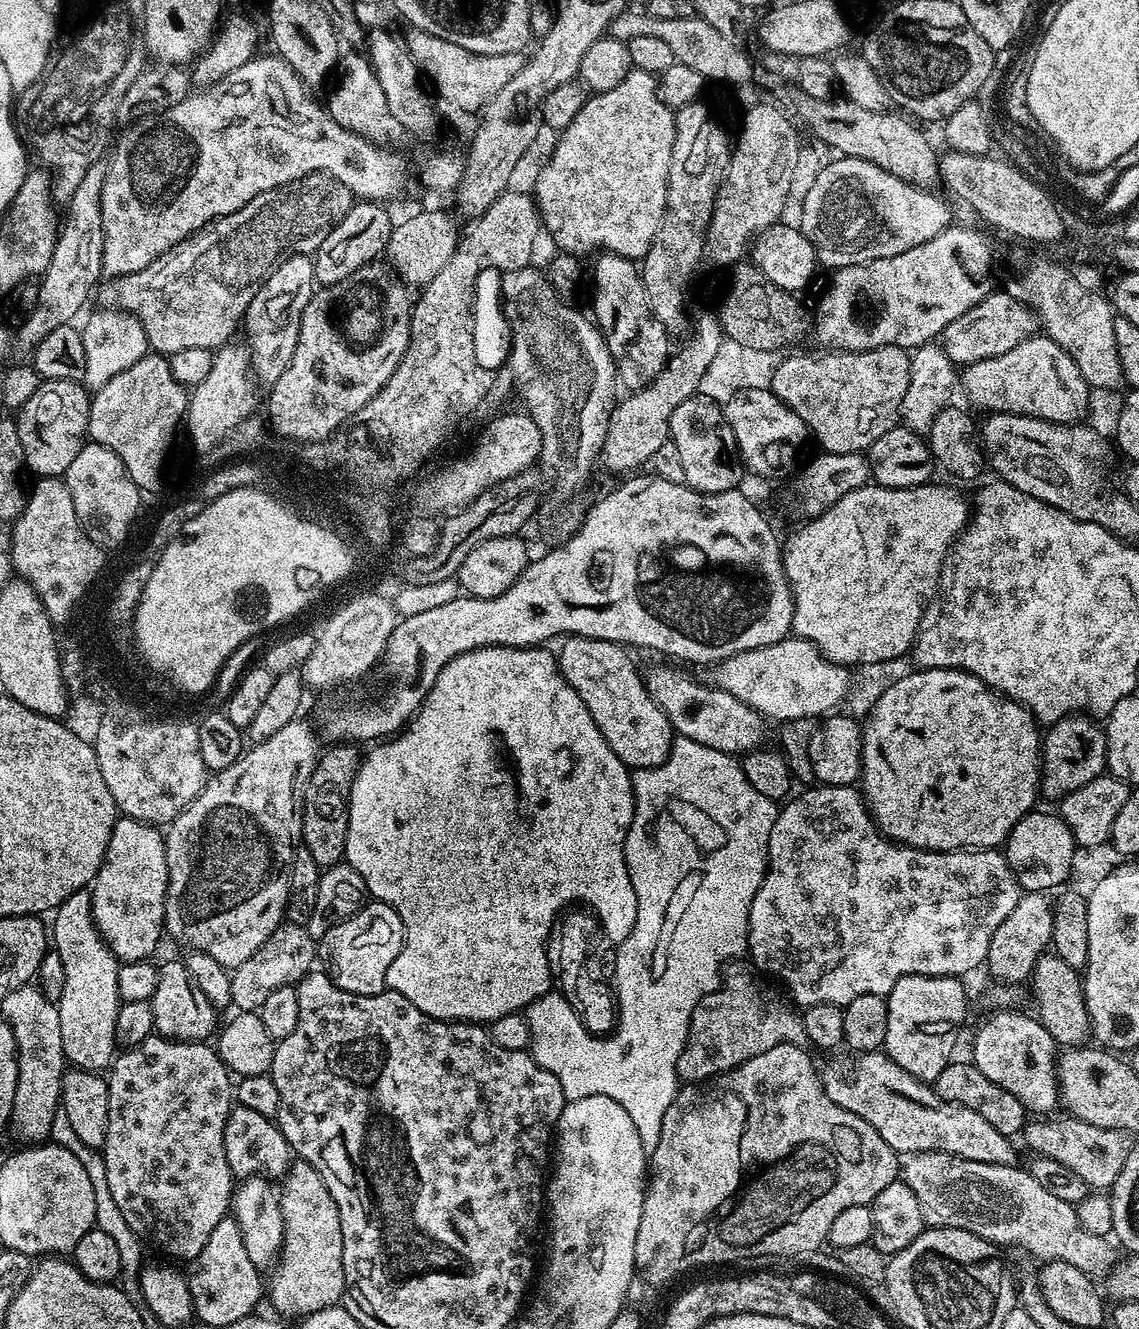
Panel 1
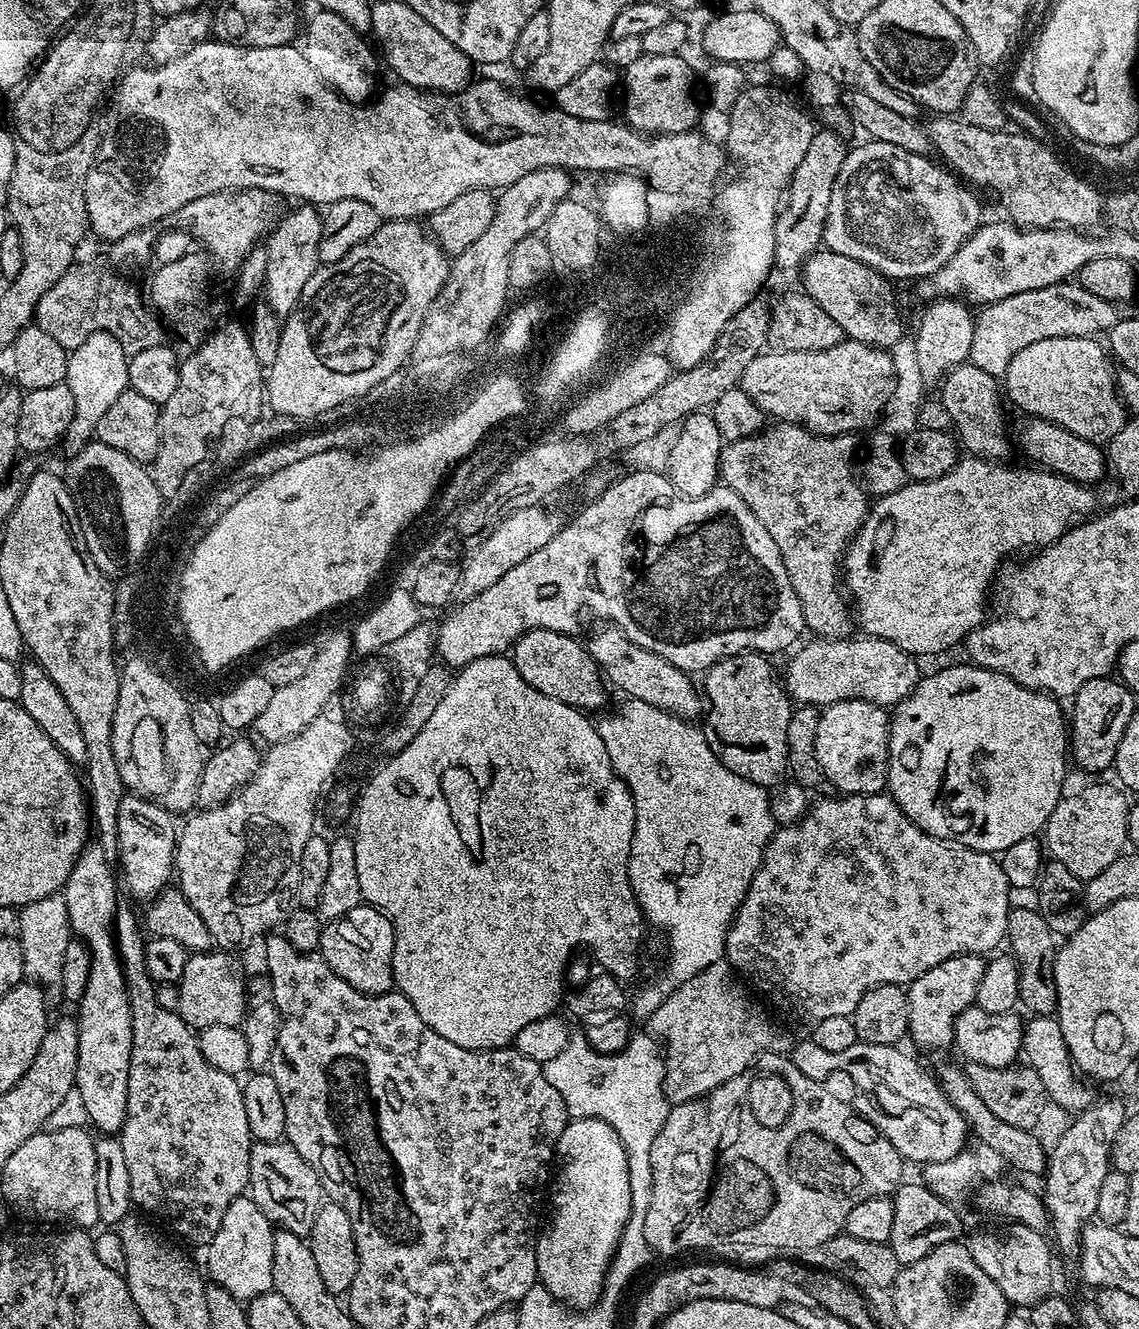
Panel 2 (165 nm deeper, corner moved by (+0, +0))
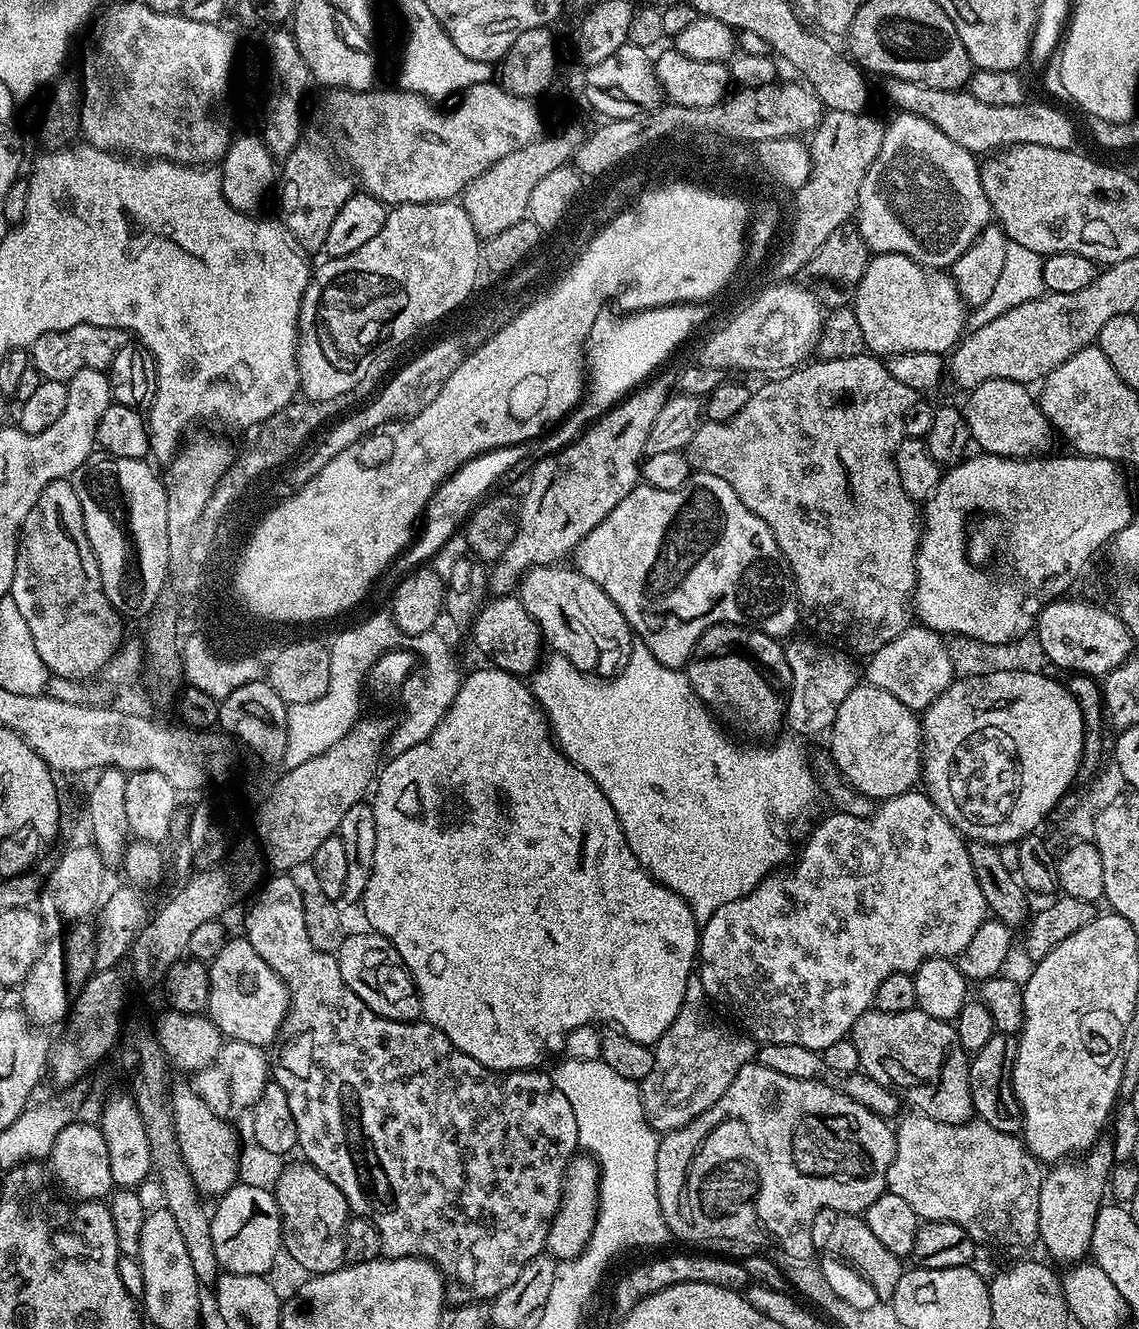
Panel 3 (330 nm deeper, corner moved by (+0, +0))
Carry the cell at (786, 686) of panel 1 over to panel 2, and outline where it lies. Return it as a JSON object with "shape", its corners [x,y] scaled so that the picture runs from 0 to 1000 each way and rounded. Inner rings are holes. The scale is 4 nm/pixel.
{"shape":[[[756,478],[755,482],[752,481],[713,480],[703,491],[694,491],[695,497],[687,506],[687,514],[700,530],[726,531],[737,527],[759,527],[782,533],[804,518],[809,511],[805,494],[770,479]]]}

